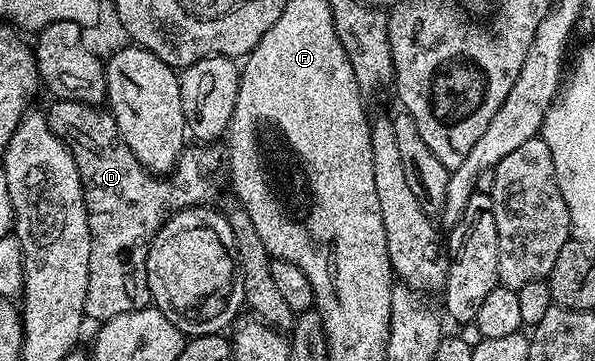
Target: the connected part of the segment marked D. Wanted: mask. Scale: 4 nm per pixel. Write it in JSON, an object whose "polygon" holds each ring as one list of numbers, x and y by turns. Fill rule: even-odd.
{"polygon":[[57,100,52,104,54,106,47,110,51,132,55,132,55,136,64,140,81,173,87,208,87,224,91,232,91,260,89,261,85,316,92,321,94,318,94,323,100,324,115,316,123,316,123,312,142,310,144,306,150,305,147,256,151,244,167,219,179,213,180,210,189,210,192,206,199,206,210,201,208,198,213,194,213,182,209,177,217,166,217,158,209,151,212,149,208,145,193,144,181,151,177,165,168,174,154,176,139,164,139,160,135,160,127,144,121,141,112,114,82,102]]}

